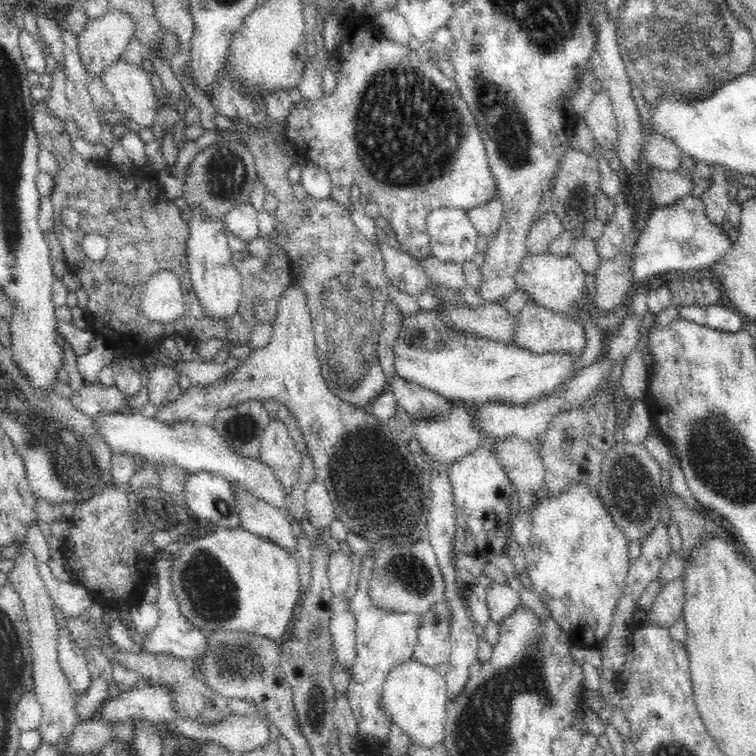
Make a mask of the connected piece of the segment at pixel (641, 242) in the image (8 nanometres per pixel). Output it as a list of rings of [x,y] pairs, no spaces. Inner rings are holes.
[[[688,195],[668,206],[654,208],[636,236],[634,248],[630,248],[628,258],[633,283],[646,285],[657,275],[672,270],[681,270],[686,274],[709,269],[722,260],[734,243],[721,224],[714,224],[707,217],[704,203],[698,197]]]

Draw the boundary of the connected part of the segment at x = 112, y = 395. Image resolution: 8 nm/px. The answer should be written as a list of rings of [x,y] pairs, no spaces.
[[[83,385],[73,392],[72,405],[90,420],[96,420],[100,414],[123,412],[128,406],[124,395],[117,392],[115,385]]]

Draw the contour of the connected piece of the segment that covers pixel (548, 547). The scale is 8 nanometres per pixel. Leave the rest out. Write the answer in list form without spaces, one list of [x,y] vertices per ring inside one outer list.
[[[573,484],[559,495],[540,494],[530,517],[530,542],[525,548],[525,561],[532,587],[538,594],[538,601],[549,606],[555,622],[568,633],[573,644],[601,651],[610,622],[626,588],[626,579],[632,563],[628,551],[630,540],[622,529],[616,526],[597,489],[590,488],[587,484]]]

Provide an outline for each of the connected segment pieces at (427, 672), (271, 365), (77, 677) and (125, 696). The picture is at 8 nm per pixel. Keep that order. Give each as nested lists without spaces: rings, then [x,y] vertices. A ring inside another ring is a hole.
[[[413,658],[394,666],[382,688],[382,704],[391,722],[407,734],[410,742],[434,746],[445,737],[444,723],[448,708],[447,682],[443,670],[426,666]]]
[[[295,279],[279,297],[277,314],[272,321],[274,332],[267,346],[252,351],[246,359],[238,362],[239,365],[226,377],[204,386],[193,384],[177,400],[170,401],[158,409],[152,417],[153,420],[165,425],[202,423],[210,426],[216,414],[224,408],[231,408],[247,401],[278,401],[286,405],[290,413],[298,419],[304,443],[309,450],[308,455],[311,456],[315,467],[314,480],[322,483],[329,493],[336,492],[336,482],[338,482],[338,496],[330,494],[336,518],[352,533],[360,534],[373,546],[382,542],[396,542],[396,544],[417,542],[418,538],[427,534],[424,530],[426,530],[426,522],[429,522],[431,491],[427,485],[420,486],[420,470],[414,462],[415,453],[409,449],[406,437],[395,431],[391,424],[378,421],[368,409],[356,408],[330,392],[322,376],[317,357],[314,325],[308,309],[308,299],[304,289]]]
[[[52,604],[52,611],[58,629],[58,664],[73,692],[86,692],[90,686],[90,671],[83,653],[85,646],[78,644],[78,639],[71,635],[69,622],[72,617],[57,604]]]
[[[140,677],[139,683],[126,692],[119,691],[116,696],[109,698],[102,706],[97,718],[104,719],[108,724],[124,722],[130,718],[151,723],[161,724],[173,721],[177,716],[173,692],[167,684],[153,684],[152,680]]]

